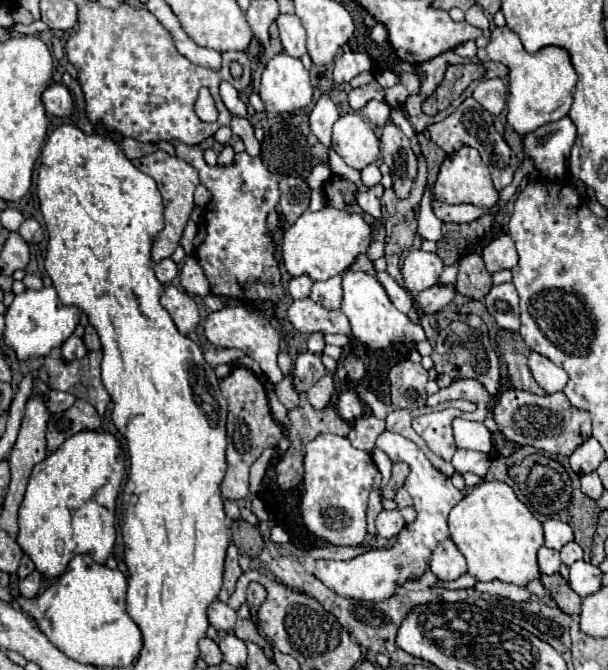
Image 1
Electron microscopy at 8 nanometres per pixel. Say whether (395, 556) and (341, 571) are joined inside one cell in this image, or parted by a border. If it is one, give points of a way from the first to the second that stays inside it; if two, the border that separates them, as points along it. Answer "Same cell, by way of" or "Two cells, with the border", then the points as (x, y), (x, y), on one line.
Same cell, by way of (368, 573)

